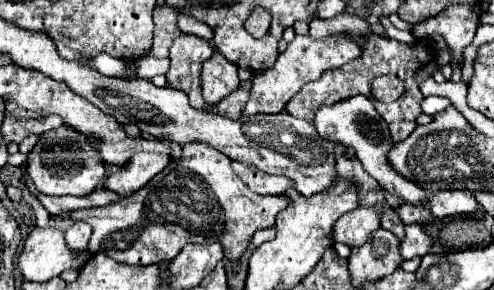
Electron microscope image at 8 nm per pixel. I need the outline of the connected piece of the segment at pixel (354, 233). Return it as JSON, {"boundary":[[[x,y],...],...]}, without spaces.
{"boundary":[[[355,208],[347,212],[343,218],[335,222],[335,234],[333,234],[333,244],[343,242],[349,248],[361,246],[367,242],[373,234],[373,230],[379,228],[379,214],[373,208]]]}

